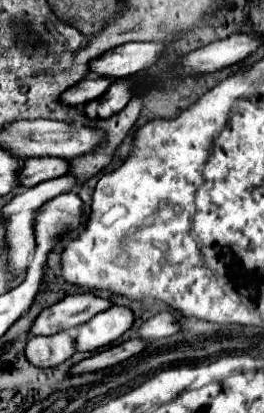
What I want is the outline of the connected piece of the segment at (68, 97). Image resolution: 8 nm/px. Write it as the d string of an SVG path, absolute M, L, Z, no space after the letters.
M85 77L85 81L79 81L77 85L73 85L73 89L67 89L61 95L61 101L65 101L65 105L79 107L93 101L95 97L101 97L109 89L109 85L111 85L111 79L107 77L97 77L97 79Z

